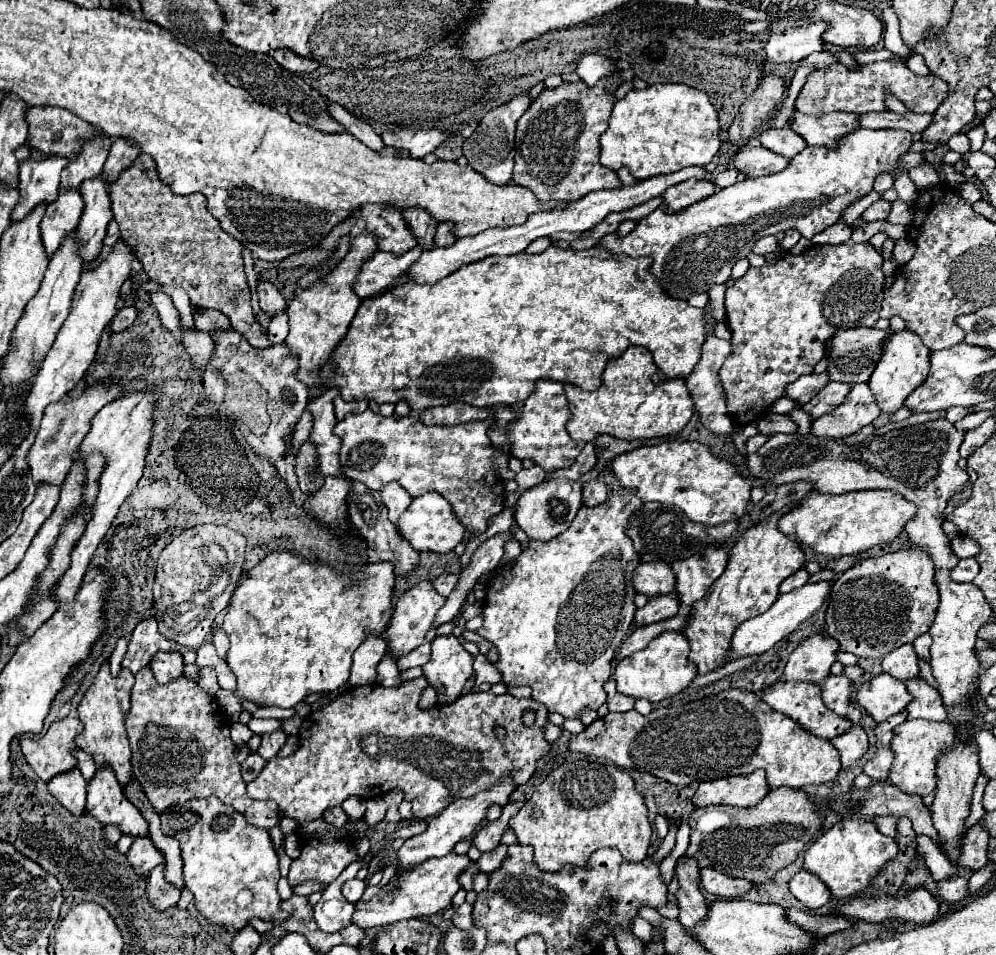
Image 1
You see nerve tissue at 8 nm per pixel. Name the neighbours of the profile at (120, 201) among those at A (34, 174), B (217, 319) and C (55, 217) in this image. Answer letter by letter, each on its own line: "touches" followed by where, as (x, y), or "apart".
A: apart
B: touches (222, 313)
C: apart

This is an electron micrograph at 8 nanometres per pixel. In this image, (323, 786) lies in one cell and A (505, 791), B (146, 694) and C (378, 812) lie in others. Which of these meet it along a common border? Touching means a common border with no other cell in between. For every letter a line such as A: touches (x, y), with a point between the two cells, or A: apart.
A: touches (474, 795)
B: touches (260, 798)
C: touches (373, 797)

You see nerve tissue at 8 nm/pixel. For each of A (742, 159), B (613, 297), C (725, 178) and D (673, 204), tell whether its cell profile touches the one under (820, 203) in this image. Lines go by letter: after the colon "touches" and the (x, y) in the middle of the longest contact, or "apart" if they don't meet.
A: touches (770, 174)
B: touches (647, 270)
C: touches (732, 184)
D: touches (688, 205)

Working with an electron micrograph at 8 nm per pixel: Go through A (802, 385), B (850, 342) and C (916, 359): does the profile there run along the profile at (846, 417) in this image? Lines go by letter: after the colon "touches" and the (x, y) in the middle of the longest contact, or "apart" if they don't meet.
A: apart
B: touches (859, 383)
C: touches (874, 397)

